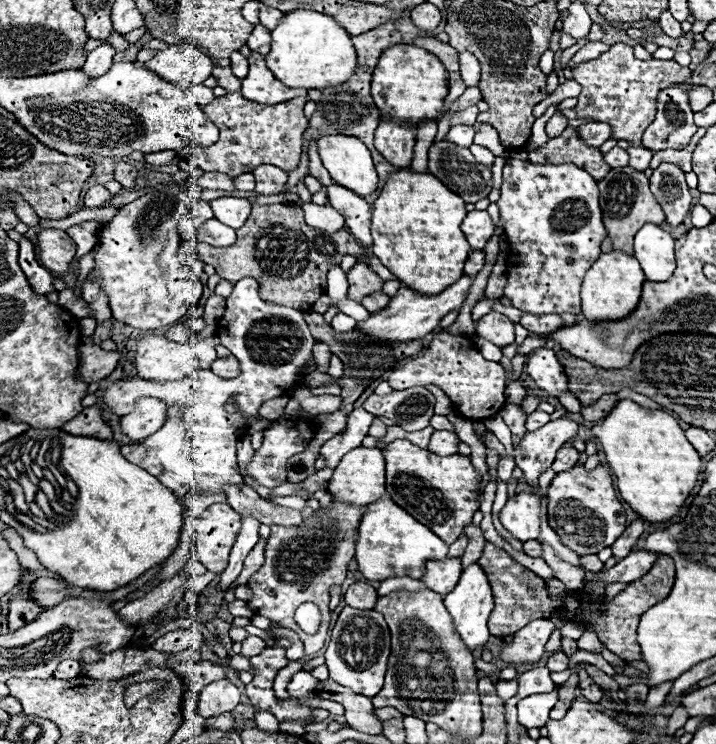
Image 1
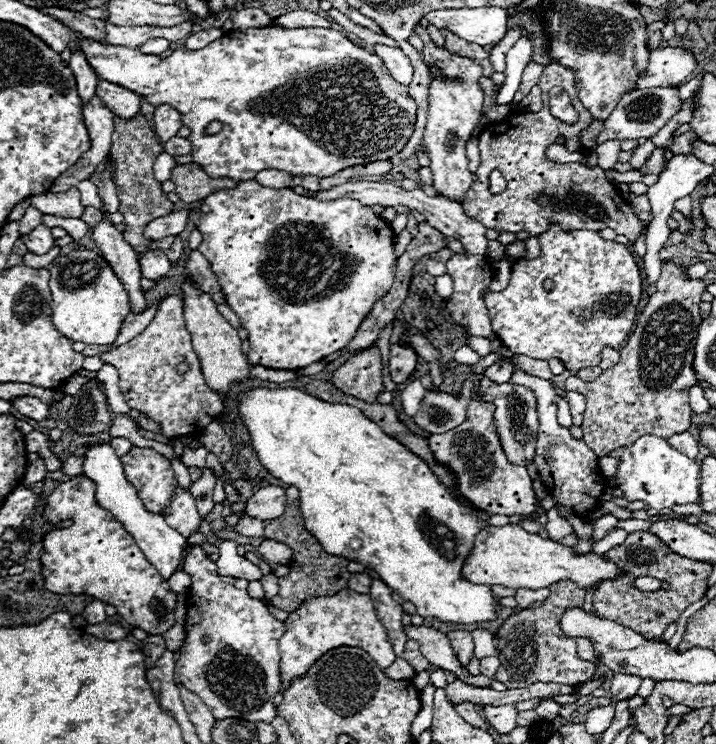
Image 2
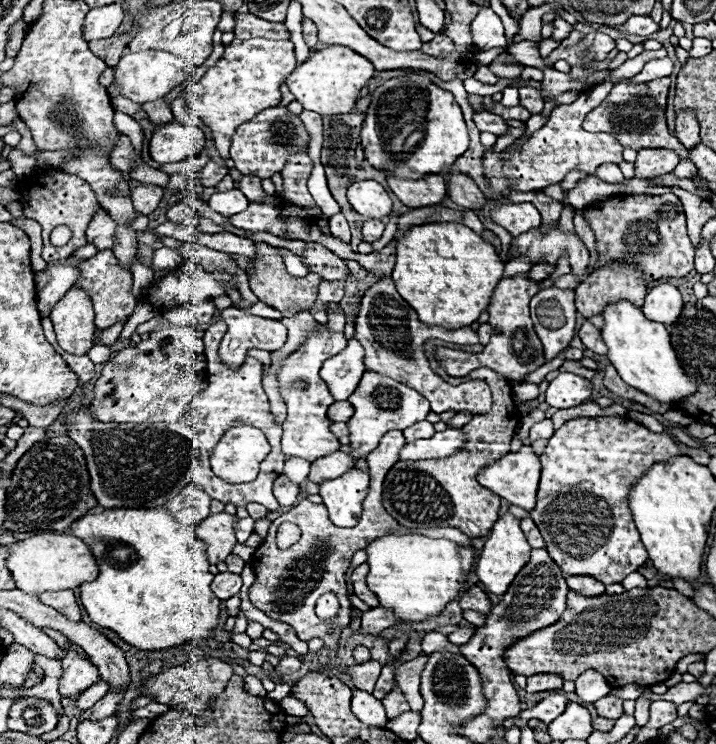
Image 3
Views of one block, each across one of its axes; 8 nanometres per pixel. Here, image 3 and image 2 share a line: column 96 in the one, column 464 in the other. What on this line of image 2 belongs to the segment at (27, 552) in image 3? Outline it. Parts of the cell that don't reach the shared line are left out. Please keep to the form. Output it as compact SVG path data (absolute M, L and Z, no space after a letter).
M506 524L506 526L488 526L478 532L470 558L462 568L462 576L476 584L502 584L510 588L548 588L560 580L572 580L578 588L596 588L602 580L616 578L620 568L614 560L604 556L596 556L594 552L588 554L574 554L572 546L564 546L556 540L542 538L540 534L526 532L520 524Z

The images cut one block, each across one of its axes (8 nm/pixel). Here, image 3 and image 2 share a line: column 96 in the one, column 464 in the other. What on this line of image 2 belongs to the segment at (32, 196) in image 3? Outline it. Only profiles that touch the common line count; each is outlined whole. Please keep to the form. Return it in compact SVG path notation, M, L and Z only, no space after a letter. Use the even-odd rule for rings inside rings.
M556 62L548 64L542 72L542 80L538 86L542 88L544 100L544 108L540 112L522 112L518 114L518 118L504 118L500 122L484 126L484 130L480 132L480 166L476 170L476 180L472 182L462 202L464 212L482 226L496 232L524 230L530 236L538 236L546 232L548 224L558 222L562 228L612 228L616 234L624 234L630 242L636 242L646 224L632 212L630 204L620 196L618 188L610 180L606 180L602 168L588 168L574 162L554 164L544 156L544 150L554 144L560 134L568 140L568 150L580 150L578 134L594 122L590 112L576 96L572 70L562 68ZM554 86L560 86L570 94L572 106L578 112L578 120L574 124L566 124L552 116L550 88ZM490 170L500 170L500 174L506 178L506 190L502 194L490 194Z

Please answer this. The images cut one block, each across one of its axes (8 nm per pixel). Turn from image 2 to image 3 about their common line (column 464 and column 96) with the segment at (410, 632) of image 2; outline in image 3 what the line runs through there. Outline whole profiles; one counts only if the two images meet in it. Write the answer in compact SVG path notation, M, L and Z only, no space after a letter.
M68 650L68 656L62 660L62 676L58 680L58 690L64 698L76 698L84 688L96 684L100 674L96 666L80 658L74 650Z

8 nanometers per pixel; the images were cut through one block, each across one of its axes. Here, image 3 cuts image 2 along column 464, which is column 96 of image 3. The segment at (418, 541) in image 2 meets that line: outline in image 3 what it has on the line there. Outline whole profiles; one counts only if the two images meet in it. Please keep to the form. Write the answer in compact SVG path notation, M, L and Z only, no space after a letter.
M96 508L76 520L68 532L90 546L100 566L100 576L94 582L80 586L80 600L90 620L98 626L114 630L124 642L138 650L166 650L190 644L208 638L218 626L222 600L210 590L214 574L208 572L210 564L206 560L206 546L196 538L194 526L176 522L164 508Z

